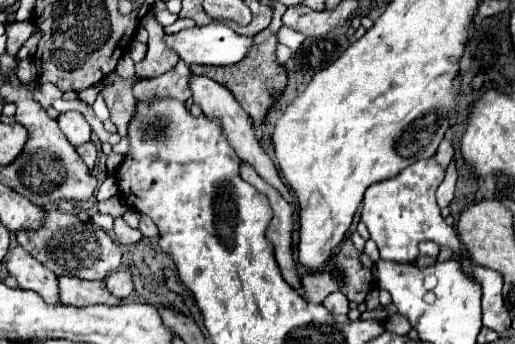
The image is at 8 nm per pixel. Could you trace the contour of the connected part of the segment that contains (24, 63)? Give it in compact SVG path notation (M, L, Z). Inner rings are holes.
M22 59L22 61L18 63L16 77L18 77L18 81L22 81L22 83L36 81L36 69L34 69L34 63L32 63L30 59Z

